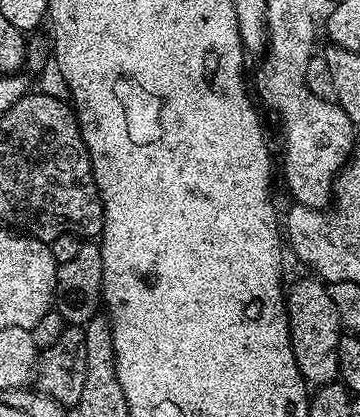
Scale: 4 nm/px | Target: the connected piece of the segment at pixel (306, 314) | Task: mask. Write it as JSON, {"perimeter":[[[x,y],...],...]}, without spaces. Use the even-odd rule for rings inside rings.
{"perimeter":[[[316,277],[301,279],[285,296],[285,310],[289,313],[289,336],[299,365],[299,373],[306,384],[314,388],[325,386],[337,379],[339,369],[339,341],[343,334],[340,314],[331,299],[328,286]]]}

